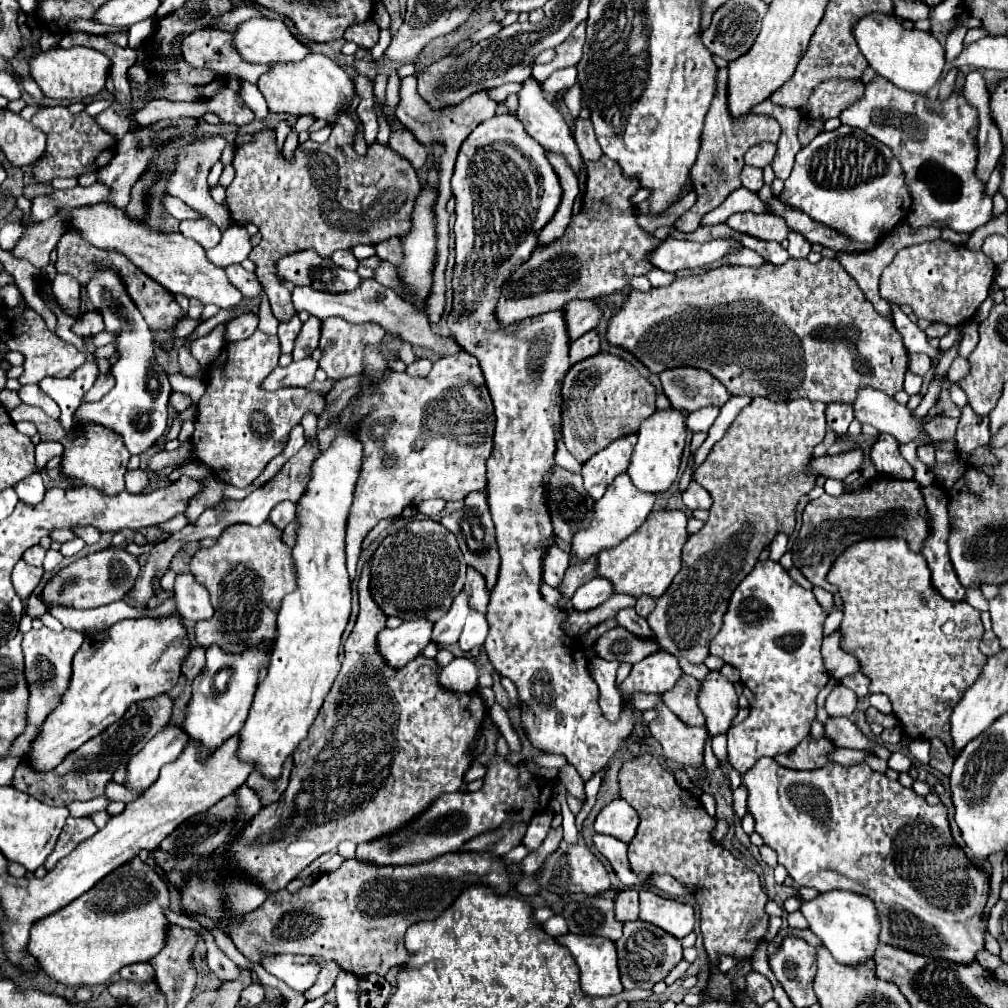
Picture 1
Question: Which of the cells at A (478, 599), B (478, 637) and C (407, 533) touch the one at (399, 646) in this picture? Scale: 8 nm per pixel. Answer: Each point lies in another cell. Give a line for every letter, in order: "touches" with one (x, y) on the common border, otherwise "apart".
A: apart
B: apart
C: touches (420, 618)

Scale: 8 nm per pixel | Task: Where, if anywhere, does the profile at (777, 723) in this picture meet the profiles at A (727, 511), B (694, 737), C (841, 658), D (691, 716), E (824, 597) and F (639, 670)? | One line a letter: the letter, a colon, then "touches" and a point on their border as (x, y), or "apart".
A: touches (727, 605)
B: apart
C: touches (823, 659)
D: apart
E: touches (818, 602)
F: apart

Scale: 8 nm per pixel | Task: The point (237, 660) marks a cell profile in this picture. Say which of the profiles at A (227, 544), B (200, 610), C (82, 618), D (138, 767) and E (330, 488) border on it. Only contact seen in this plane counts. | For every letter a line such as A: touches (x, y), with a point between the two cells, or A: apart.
A: touches (237, 652)
B: apart
C: apart
D: touches (184, 733)
E: touches (249, 708)

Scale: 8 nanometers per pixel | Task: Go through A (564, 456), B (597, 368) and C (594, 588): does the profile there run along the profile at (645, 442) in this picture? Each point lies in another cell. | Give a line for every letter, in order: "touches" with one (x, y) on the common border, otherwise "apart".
A: apart
B: touches (644, 420)
C: apart

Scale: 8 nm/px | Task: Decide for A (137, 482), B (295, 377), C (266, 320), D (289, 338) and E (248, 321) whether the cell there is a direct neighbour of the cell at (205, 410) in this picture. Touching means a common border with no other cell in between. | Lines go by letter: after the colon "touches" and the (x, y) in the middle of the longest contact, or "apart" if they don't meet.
A: apart
B: touches (277, 389)
C: touches (265, 332)
D: touches (279, 343)
E: touches (244, 338)

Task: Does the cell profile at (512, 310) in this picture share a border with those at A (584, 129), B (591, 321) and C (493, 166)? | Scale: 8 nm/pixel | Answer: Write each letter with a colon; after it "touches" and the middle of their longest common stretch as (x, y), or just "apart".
A: touches (594, 160)
B: touches (580, 299)
C: touches (500, 294)

